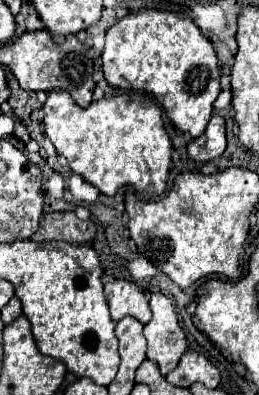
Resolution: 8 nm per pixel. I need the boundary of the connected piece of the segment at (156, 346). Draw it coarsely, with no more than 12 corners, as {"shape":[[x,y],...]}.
{"shape":[[164,294],[150,298],[148,360],[166,376],[188,348]]}

